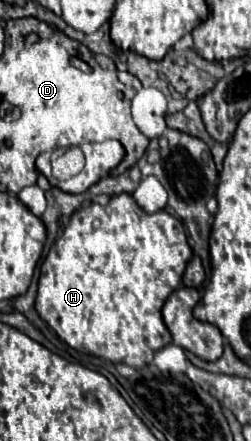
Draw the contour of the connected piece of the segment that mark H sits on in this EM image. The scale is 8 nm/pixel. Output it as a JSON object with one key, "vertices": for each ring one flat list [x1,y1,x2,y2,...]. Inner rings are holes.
{"vertices":[[128,193,112,197,108,205,90,203,70,217,70,223,44,259,40,267,36,311,73,349,114,363,144,367,152,363,158,349,172,343,172,335,162,321,162,305,168,295,178,289,190,257,192,249,184,225,168,211,162,209,150,215,142,211]]}

